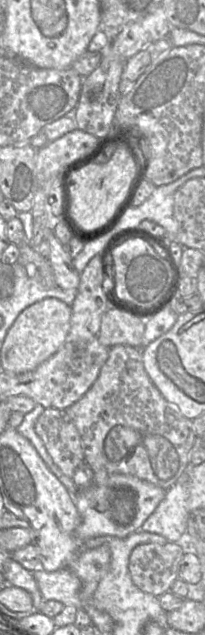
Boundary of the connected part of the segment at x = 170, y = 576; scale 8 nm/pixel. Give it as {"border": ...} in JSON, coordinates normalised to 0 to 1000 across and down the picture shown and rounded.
{"border":[[[859,854],[668,858],[624,890],[649,918],[698,932],[766,940],[795,937],[873,910],[873,888],[898,872],[898,865]]]}

